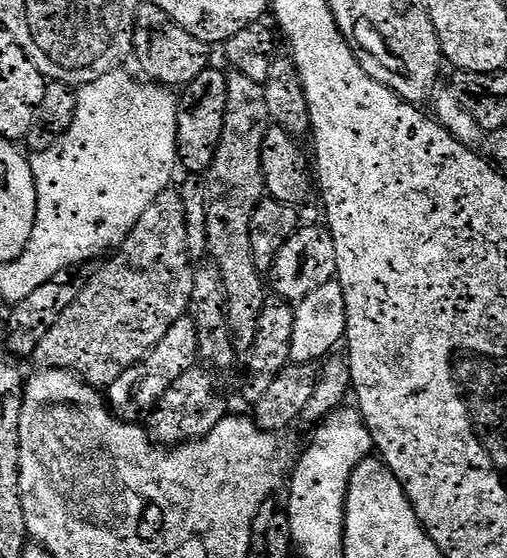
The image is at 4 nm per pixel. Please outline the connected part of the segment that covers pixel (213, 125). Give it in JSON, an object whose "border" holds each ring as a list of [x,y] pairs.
{"border":[[[209,68],[203,70],[190,85],[183,87],[178,101],[178,132],[176,133],[176,156],[181,167],[184,166],[189,175],[203,176],[208,173],[208,168],[214,158],[214,152],[220,143],[222,128],[224,127],[224,108],[226,106],[226,92],[228,91],[228,74],[225,71]]]}

